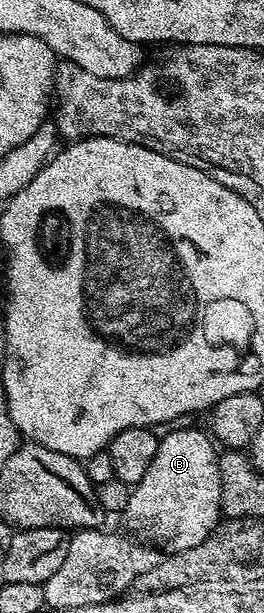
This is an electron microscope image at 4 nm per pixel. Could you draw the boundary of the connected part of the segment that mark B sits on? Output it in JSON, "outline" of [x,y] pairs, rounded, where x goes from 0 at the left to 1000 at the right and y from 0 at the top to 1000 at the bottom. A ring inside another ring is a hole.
{"outline":[[[723,697],[663,700],[598,718],[587,747],[542,783],[508,790],[466,835],[492,874],[617,896],[629,904],[739,894],[845,843],[830,742],[803,715],[765,703]]]}

